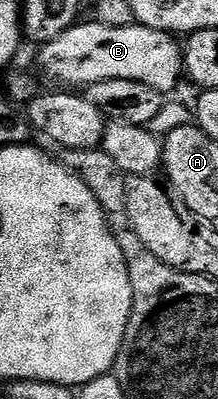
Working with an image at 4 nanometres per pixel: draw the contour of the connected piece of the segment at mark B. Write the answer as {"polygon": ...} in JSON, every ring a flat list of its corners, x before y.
{"polygon":[[78,21,69,27,59,37,55,37,50,43,40,44,41,71,49,79,54,79,54,84,64,85,69,89,84,89,99,81,111,81,122,79,123,81,139,81,143,85,151,85,151,89,162,93,168,93,180,79,183,79,185,70,185,56,182,44,176,43,174,36,168,31,160,31,154,27,143,27,134,21,130,27,123,29,111,29,111,25,103,25,96,21]]}

